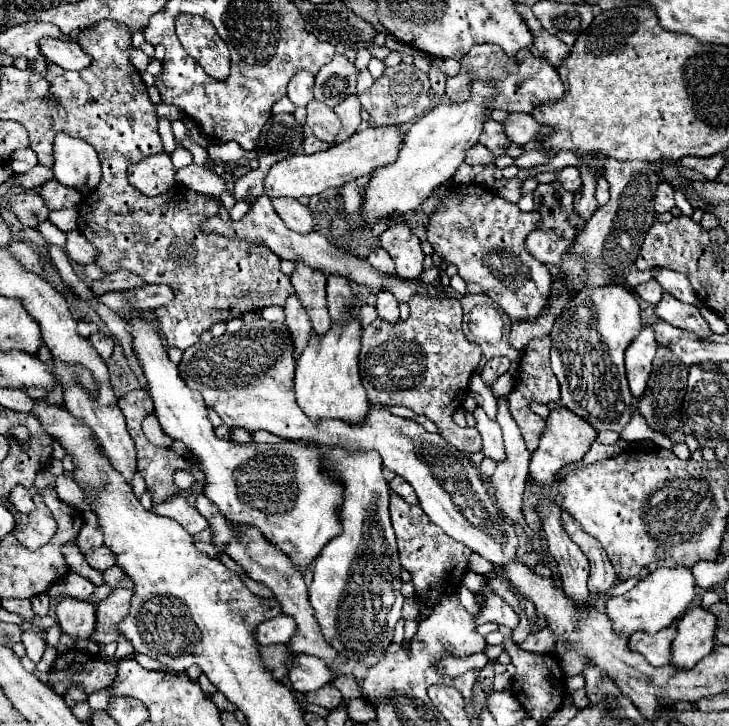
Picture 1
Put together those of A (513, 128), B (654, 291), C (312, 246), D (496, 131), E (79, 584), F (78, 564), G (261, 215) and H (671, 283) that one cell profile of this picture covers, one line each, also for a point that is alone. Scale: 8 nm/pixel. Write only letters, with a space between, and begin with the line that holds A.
A
B
C G
D
E
F
H

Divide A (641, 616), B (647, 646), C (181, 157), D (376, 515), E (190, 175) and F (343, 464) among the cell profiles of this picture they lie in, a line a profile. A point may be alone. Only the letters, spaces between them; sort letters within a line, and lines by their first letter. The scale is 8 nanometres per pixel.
A
B
C
D F
E

